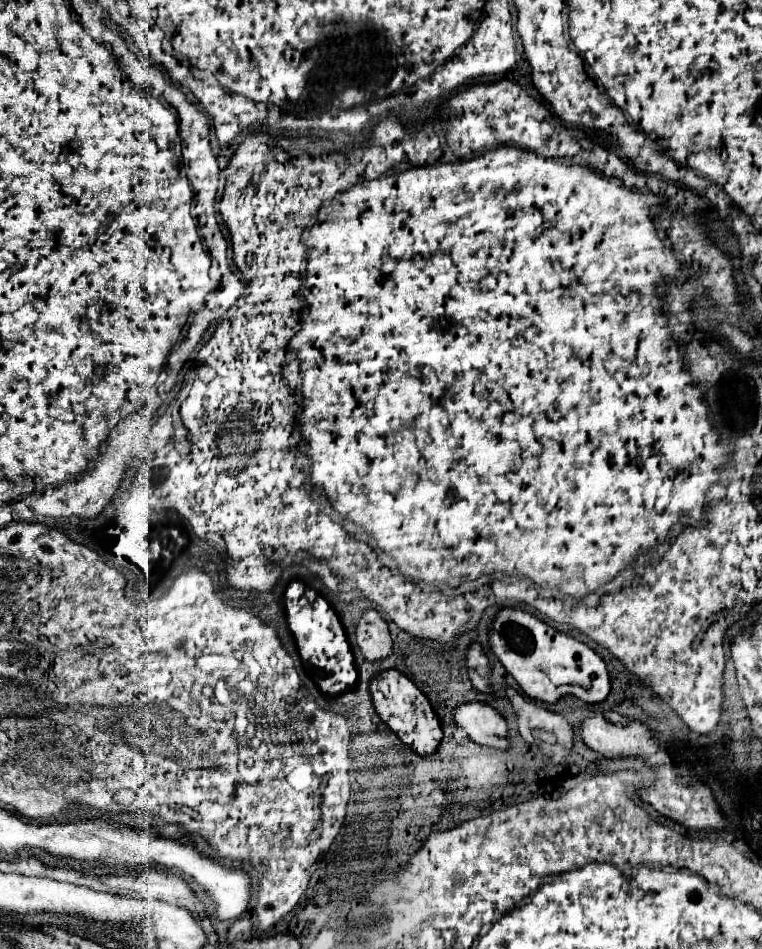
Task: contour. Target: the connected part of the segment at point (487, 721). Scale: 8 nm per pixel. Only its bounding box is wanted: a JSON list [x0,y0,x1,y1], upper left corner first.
[452,701,508,749]

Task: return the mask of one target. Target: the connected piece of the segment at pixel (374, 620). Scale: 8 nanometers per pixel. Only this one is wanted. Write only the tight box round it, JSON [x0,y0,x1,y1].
[356,609,392,661]

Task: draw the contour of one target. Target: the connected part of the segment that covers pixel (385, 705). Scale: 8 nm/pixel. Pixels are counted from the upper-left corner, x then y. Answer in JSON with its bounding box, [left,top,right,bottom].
[370,669,442,755]

